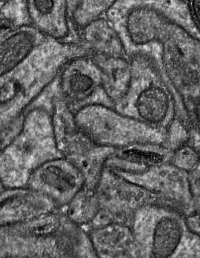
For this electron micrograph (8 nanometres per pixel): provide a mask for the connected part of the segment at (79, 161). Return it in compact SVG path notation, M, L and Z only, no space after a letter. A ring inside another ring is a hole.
M55 101L51 119L58 150L79 169L84 178L83 187L96 190L104 162L115 155L117 147L97 144L80 130L66 101Z

